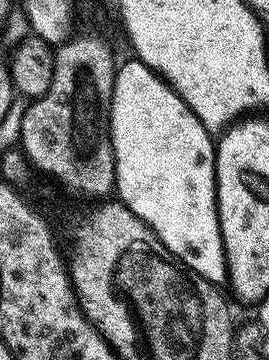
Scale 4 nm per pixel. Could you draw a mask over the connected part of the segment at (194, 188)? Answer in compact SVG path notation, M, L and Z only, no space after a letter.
M132 62L132 64L127 64L124 68L122 65L118 69L115 77L113 106L111 107L111 146L115 151L115 187L121 203L129 210L133 210L133 214L137 214L137 218L144 220L154 230L159 241L171 251L179 263L211 284L226 285L228 283L227 255L223 245L223 235L219 229L219 189L215 187L216 141L213 139L212 133L208 132L206 126L193 114L191 107L172 90L171 85L166 83L163 77L156 74L149 66Z

